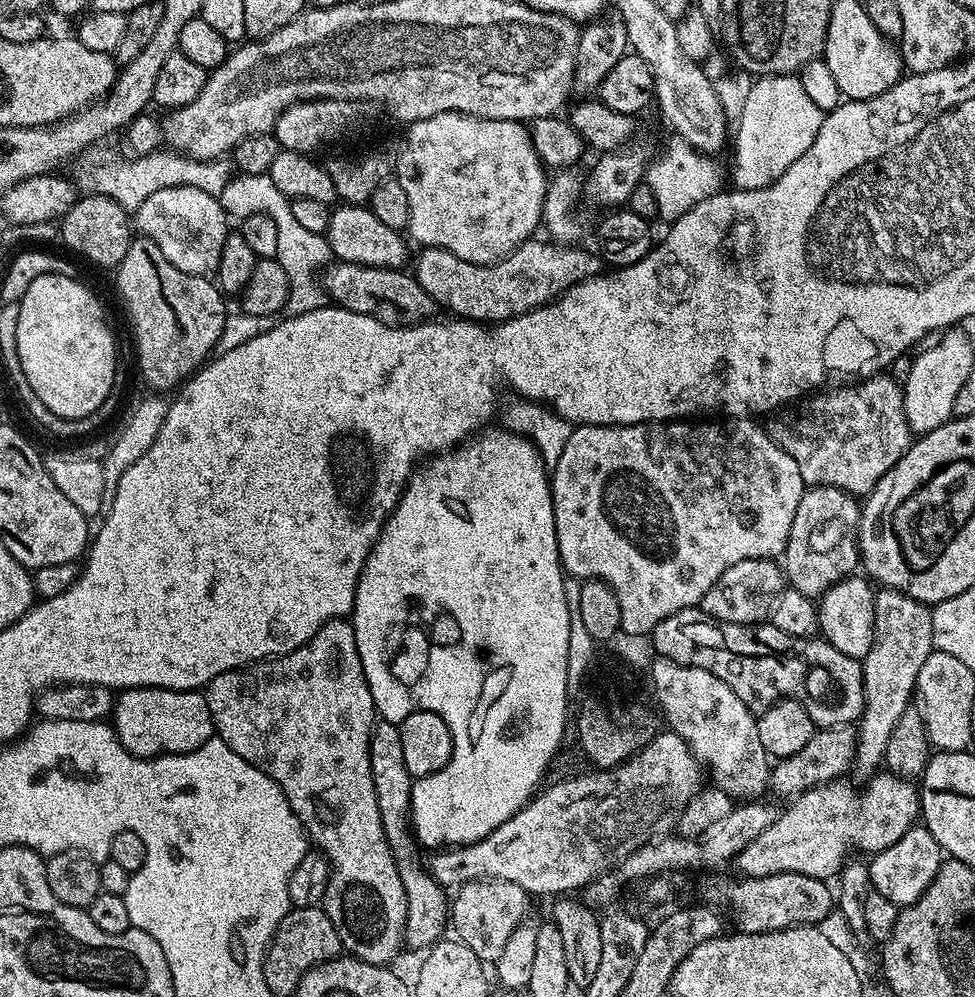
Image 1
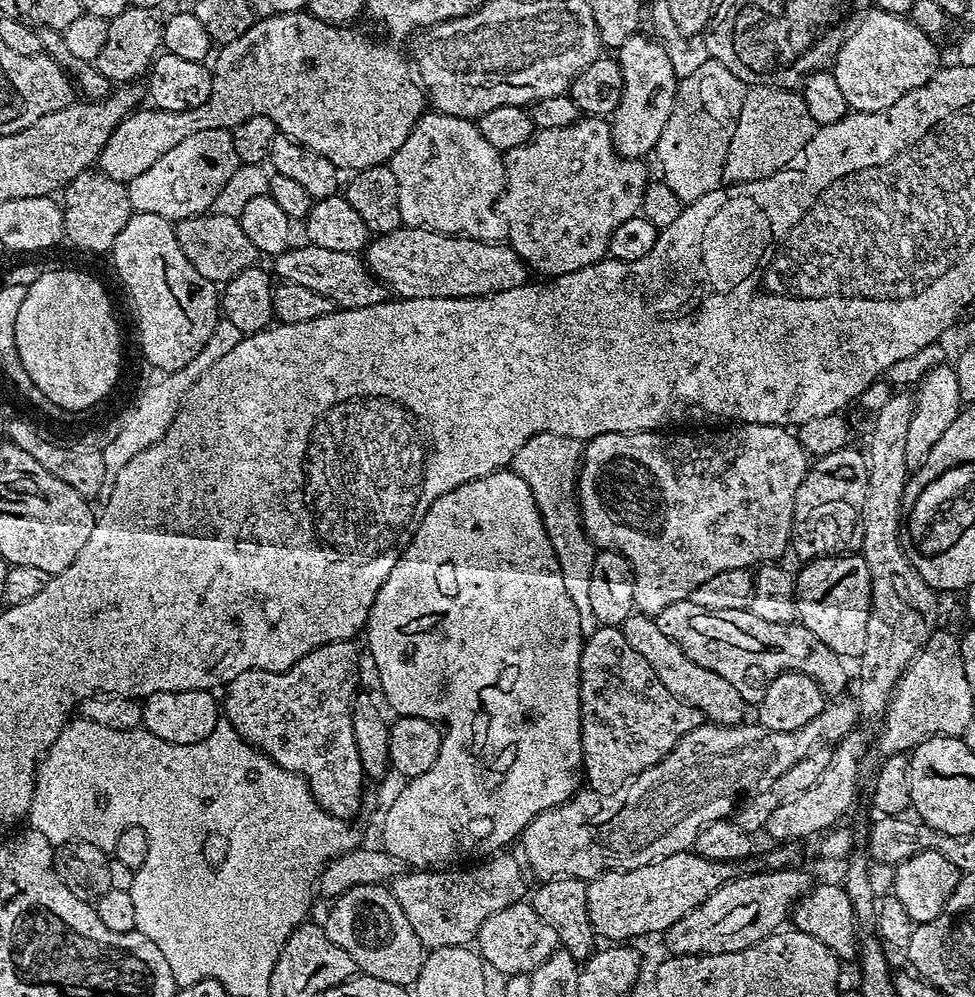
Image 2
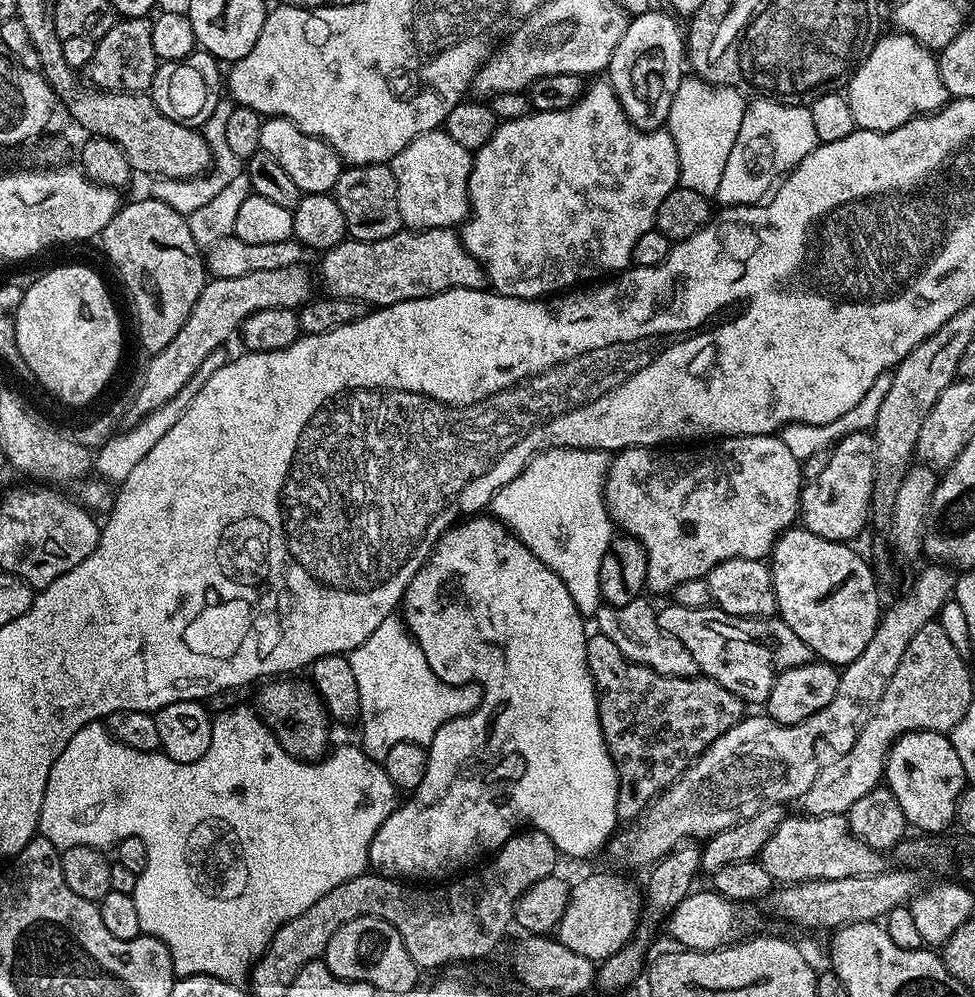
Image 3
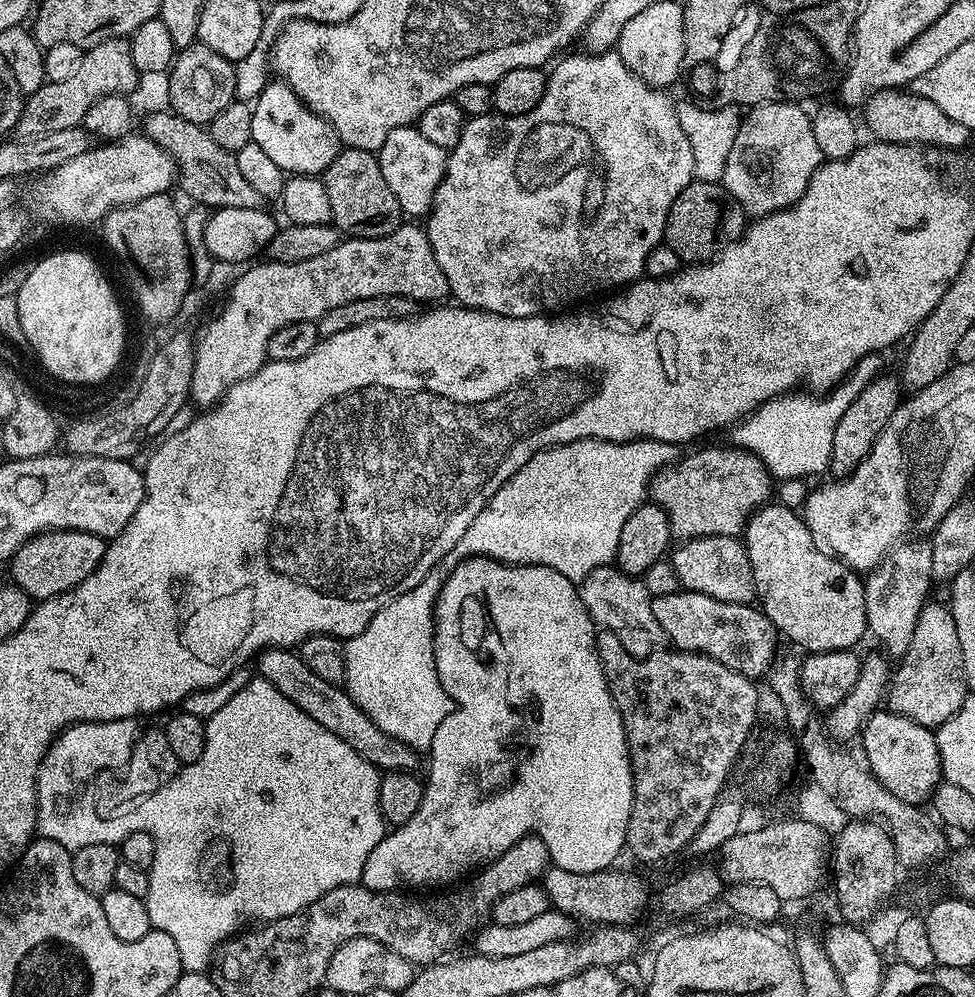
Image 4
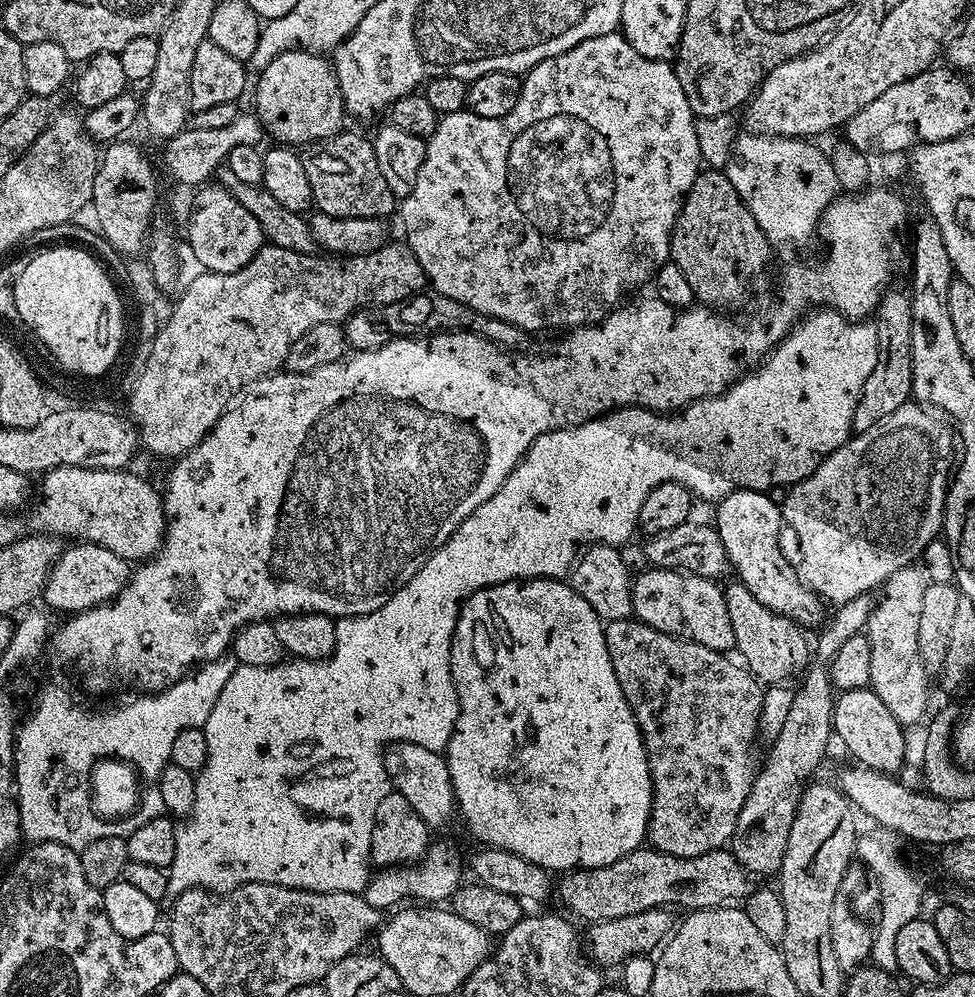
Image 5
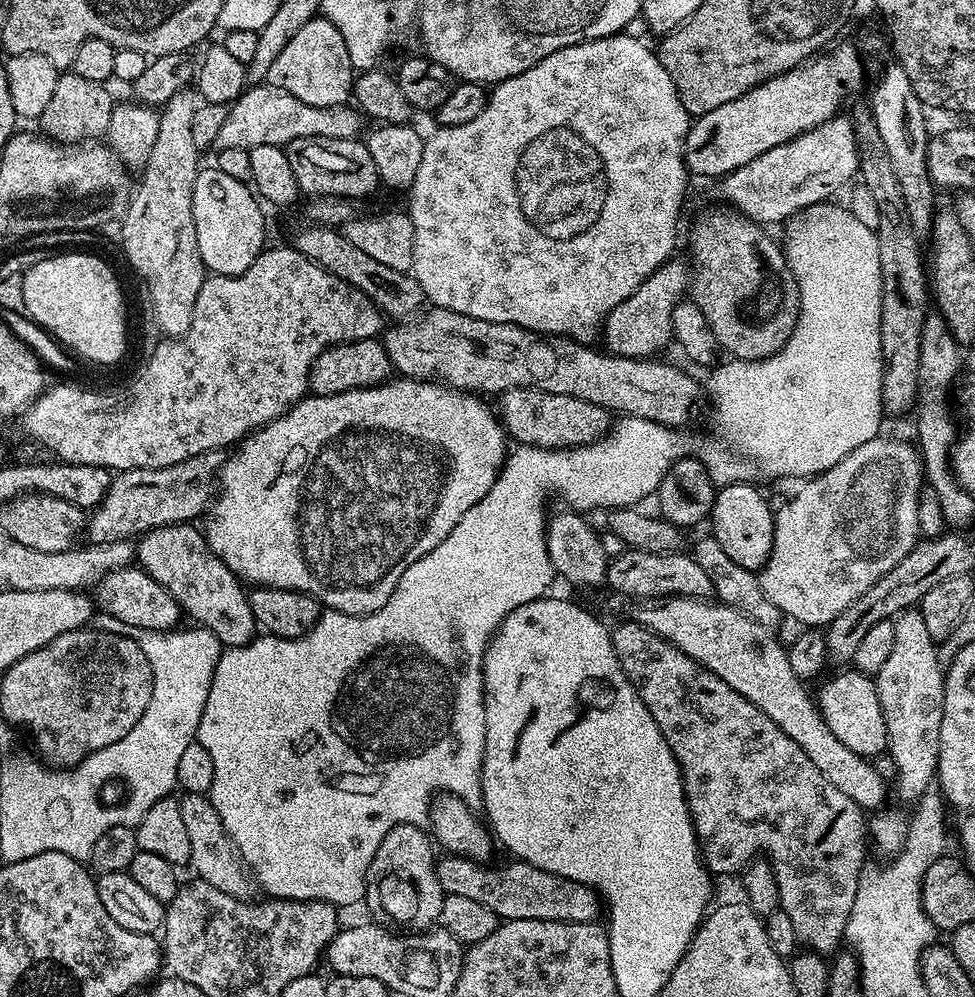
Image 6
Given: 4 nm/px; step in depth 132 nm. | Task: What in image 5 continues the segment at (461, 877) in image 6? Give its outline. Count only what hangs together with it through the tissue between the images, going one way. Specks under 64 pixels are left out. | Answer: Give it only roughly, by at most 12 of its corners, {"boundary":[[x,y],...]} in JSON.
{"boundary":[[641,846],[568,870],[555,895],[583,922],[747,900],[728,850]]}

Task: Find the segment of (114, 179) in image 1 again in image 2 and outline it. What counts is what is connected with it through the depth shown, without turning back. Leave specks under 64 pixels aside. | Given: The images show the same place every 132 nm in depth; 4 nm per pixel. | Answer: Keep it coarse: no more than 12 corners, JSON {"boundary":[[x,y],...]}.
{"boundary":[[198,131],[126,185],[135,212],[203,215],[239,165]]}

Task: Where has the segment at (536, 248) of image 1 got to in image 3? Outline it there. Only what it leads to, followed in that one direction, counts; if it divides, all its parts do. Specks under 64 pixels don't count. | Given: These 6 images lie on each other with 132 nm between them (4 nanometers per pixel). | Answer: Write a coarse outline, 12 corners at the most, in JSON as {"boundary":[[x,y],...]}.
{"boundary":[[450,228],[346,238],[319,257],[329,296],[370,306],[484,288]]}

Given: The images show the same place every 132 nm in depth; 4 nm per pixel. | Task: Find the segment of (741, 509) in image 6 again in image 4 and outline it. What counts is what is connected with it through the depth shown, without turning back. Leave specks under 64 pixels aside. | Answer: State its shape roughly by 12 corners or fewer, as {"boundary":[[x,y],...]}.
{"boundary":[[799,511],[744,525],[756,600],[805,653],[868,632],[864,580]]}

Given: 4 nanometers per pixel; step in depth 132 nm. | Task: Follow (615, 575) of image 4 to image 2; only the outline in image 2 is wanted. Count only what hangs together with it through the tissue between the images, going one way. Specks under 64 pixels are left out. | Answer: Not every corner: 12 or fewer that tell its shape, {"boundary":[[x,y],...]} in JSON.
{"boundary":[[633,614],[626,642],[674,698],[705,721],[745,719],[742,694],[690,662],[653,617]]}

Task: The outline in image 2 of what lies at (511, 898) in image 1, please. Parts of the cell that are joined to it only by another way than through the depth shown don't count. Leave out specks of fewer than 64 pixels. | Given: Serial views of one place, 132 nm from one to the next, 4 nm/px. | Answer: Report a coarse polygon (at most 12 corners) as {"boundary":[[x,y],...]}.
{"boundary":[[531,903],[490,914],[475,943],[489,969],[531,974],[560,939]]}

